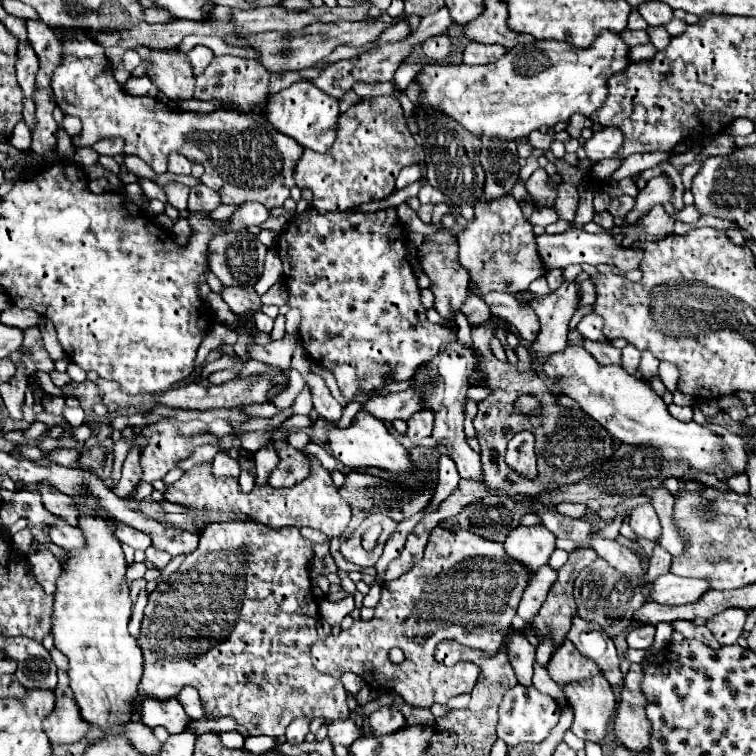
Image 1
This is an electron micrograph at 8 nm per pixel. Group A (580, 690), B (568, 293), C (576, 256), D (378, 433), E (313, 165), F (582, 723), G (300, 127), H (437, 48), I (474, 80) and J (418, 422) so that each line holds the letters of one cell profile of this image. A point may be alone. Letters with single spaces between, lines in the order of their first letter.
A F
B
C
D
E
G
H
I
J

